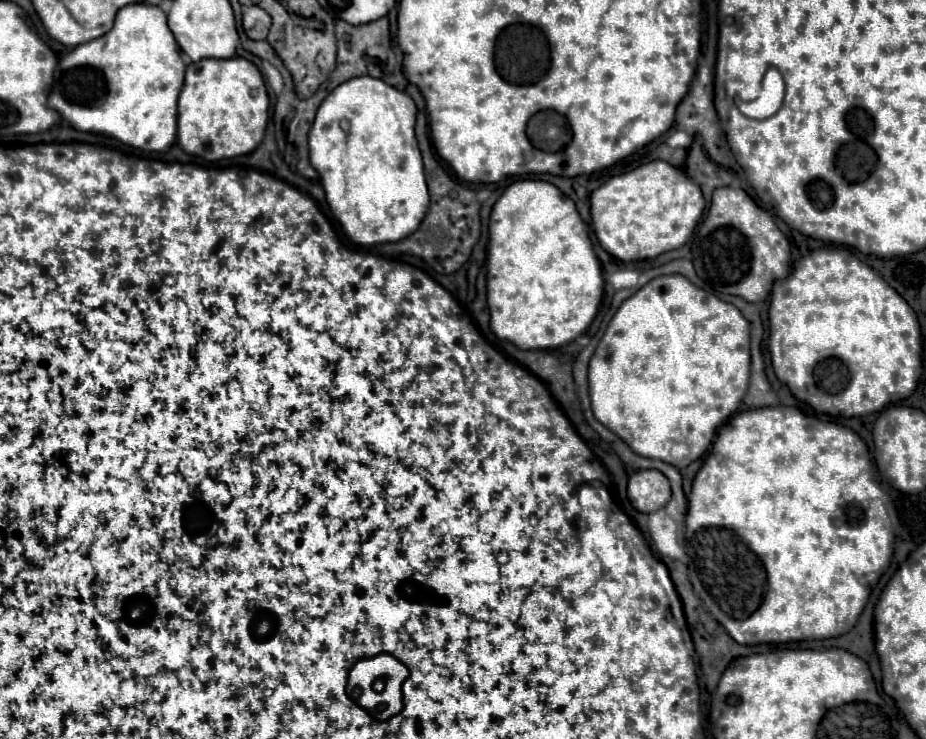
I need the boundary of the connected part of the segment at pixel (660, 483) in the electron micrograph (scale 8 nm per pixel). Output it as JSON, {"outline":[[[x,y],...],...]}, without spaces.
{"outline":[[[636,471],[628,481],[628,499],[642,513],[658,511],[670,501],[670,483],[660,471]]]}

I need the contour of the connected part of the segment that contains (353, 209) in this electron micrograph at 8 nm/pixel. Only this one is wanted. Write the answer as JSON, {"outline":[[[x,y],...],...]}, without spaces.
{"outline":[[[354,77],[338,85],[318,107],[310,129],[310,163],[318,171],[326,201],[334,217],[342,223],[344,233],[358,245],[390,243],[412,235],[428,211],[428,189],[422,155],[414,135],[416,105],[410,95],[394,89],[382,79]]]}

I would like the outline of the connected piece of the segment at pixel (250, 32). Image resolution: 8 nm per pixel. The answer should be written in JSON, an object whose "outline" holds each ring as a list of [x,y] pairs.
{"outline":[[[256,5],[244,9],[242,27],[250,39],[266,39],[270,25],[272,25],[272,19],[264,9],[260,9]]]}

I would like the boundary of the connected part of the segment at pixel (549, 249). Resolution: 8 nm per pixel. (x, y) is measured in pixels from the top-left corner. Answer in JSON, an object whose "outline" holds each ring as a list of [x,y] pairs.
{"outline":[[[520,179],[494,203],[488,229],[492,331],[520,349],[560,347],[582,335],[598,312],[604,280],[574,201],[548,181]]]}

